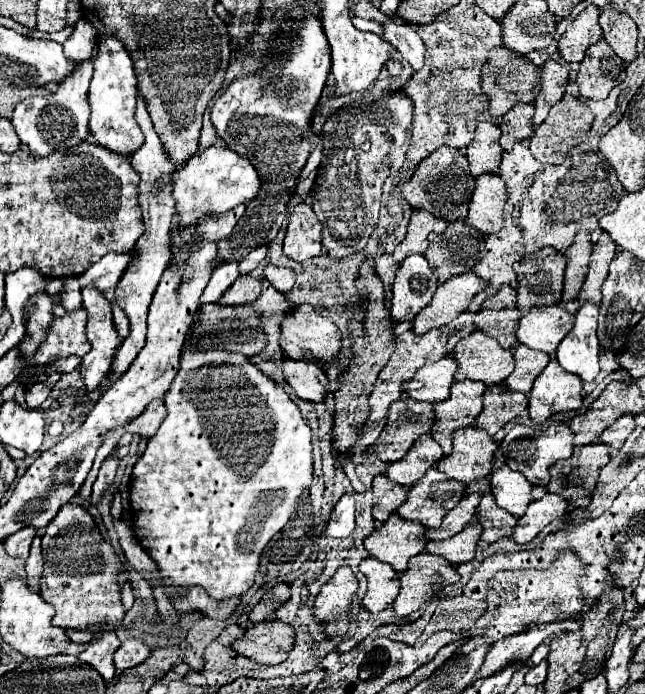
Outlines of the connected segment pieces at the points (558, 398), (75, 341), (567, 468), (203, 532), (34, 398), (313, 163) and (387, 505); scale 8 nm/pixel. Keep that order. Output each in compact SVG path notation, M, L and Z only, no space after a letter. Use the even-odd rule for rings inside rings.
M550 360L548 366L536 376L536 382L528 394L528 414L534 424L546 422L556 412L578 410L582 406L582 380L576 374L568 374Z
M82 308L76 312L68 312L62 318L54 318L48 336L40 344L40 366L44 366L50 356L82 358L90 350L84 326L86 326L86 312Z
M606 444L580 446L566 460L550 466L550 482L546 492L560 494L572 508L588 506L598 480L598 470L608 464L610 448Z
M184 346L180 370L164 396L164 406L168 410L168 416L160 424L158 432L148 440L146 452L138 458L132 470L130 480L130 518L132 518L132 530L140 546L150 554L150 558L156 562L162 584L168 588L166 594L170 594L172 586L202 586L212 598L232 598L242 596L252 584L254 574L258 570L260 554L268 540L280 532L290 514L294 512L296 500L302 496L302 490L312 484L312 444L310 444L310 426L304 422L298 406L290 400L290 396L284 392L282 386L278 386L272 378L262 374L256 366L250 364L250 360L244 354L232 354L222 350L206 350L206 352L194 352L192 346Z
M52 372L46 382L36 382L34 386L30 386L26 390L26 402L28 402L28 406L38 408L46 400L46 396L50 394L50 390L52 390L60 378L62 378L60 372Z
M318 134L318 146L310 153L308 162L300 173L300 178L298 178L298 183L305 180L311 173L312 169L317 169L320 161L322 159L322 134Z
M378 474L372 480L372 494L376 502L372 506L372 516L376 522L384 522L406 500L408 488L388 480L384 474Z

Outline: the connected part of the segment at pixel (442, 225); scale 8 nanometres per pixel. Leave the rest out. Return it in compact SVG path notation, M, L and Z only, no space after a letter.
M412 210L406 236L396 246L392 258L396 262L402 262L410 254L424 254L424 250L428 248L428 240L426 240L428 234L430 232L442 234L444 230L446 230L446 222L442 218L432 218L428 210Z

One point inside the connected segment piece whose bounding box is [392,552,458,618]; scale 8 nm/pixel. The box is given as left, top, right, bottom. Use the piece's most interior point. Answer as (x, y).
(426, 575)

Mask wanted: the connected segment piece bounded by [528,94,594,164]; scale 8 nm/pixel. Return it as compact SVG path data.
M564 94L564 98L560 102L556 102L556 106L552 106L552 112L548 114L548 118L534 128L534 136L530 138L530 152L538 162L548 162L548 164L562 164L566 158L566 152L582 142L586 138L586 132L592 124L594 116L592 112L584 106L584 102L580 102L578 98Z

